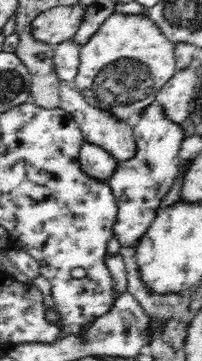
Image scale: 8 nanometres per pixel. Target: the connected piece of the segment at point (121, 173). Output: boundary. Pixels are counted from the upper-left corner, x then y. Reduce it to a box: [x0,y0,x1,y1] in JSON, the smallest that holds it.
[106,100,185,248]

